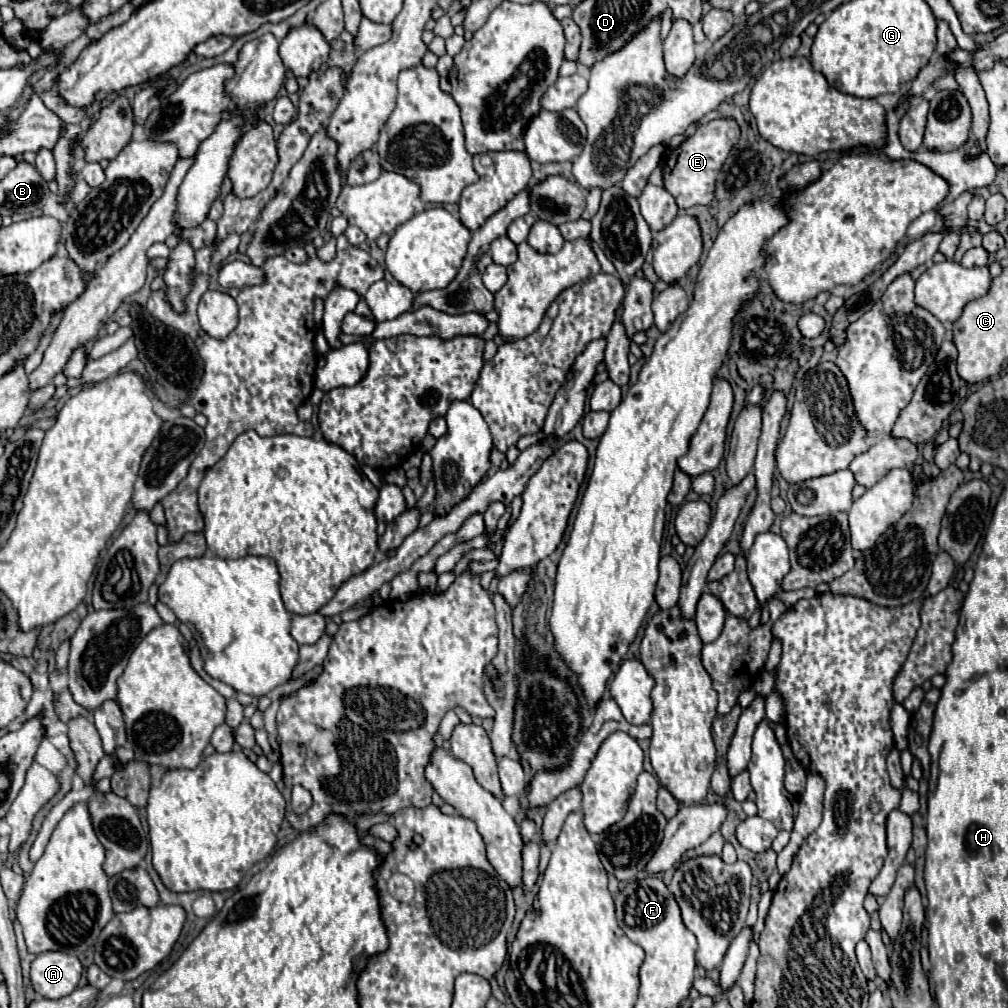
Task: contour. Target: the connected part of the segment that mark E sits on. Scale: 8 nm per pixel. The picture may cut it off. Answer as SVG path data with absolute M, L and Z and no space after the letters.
M718 118L708 124L700 124L692 136L688 136L676 150L672 150L664 160L664 188L676 198L678 208L690 208L698 204L710 204L714 198L716 176L730 154L732 146L738 142L740 128L734 118Z

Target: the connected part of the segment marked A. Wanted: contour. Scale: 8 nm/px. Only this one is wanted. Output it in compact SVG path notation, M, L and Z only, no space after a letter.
M64 952L38 954L30 966L30 980L44 998L68 996L82 976L82 964L76 956Z

